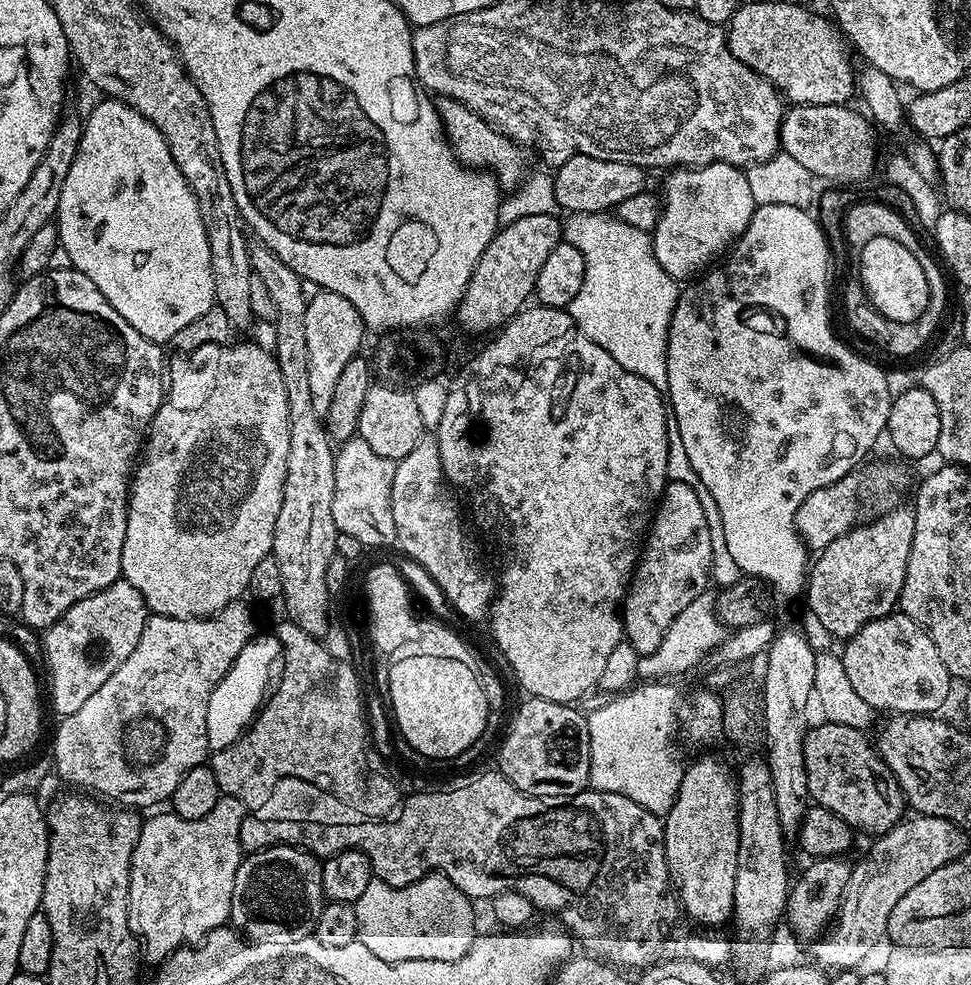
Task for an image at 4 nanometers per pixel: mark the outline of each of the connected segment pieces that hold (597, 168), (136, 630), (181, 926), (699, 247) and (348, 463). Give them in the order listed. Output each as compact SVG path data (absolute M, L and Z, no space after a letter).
M575 156L565 164L559 165L552 176L554 186L554 198L565 213L577 212L602 212L611 213L626 198L645 191L645 169L630 162L610 162L602 158L590 158L589 156Z
M116 580L106 590L82 598L61 620L55 620L43 633L44 656L48 659L48 676L52 679L50 708L63 718L74 714L82 702L134 654L138 638L149 618L148 603L143 594L128 580Z
M221 795L220 801L218 802L218 806L214 806L214 810L210 810L210 814L206 814L206 818L198 818L197 820L187 820L186 818L182 818L181 816L176 815L175 812L171 810L165 810L165 812L157 811L155 814L157 816L152 816L149 820L145 819L143 823L140 825L140 833L138 834L138 842L134 846L134 850L132 851L132 874L128 877L128 918L132 922L132 930L136 933L137 937L142 941L142 956L149 960L152 963L152 966L159 966L164 963L165 960L168 959L169 956L175 954L175 952L179 948L183 948L185 946L195 945L197 942L204 939L205 936L208 935L209 932L213 932L215 928L223 928L225 925L229 923L230 917L232 915L232 895L234 894L234 874L238 874L238 866L240 865L242 859L242 849L240 847L240 831L242 830L242 822L244 821L246 815L246 809L242 802L238 802L238 798L230 798L226 795Z
M704 164L701 168L680 166L669 171L667 176L668 181L664 184L664 196L662 192L660 221L650 233L652 253L658 266L662 266L662 270L666 270L666 274L670 274L672 280L688 282L699 277L713 261L723 257L740 239L750 218L756 213L757 205L753 195L750 194L750 185L745 169L734 164Z
M359 434L343 441L335 449L334 462L334 522L336 531L350 534L364 544L365 549L384 548L396 544L392 487L396 461L382 458Z

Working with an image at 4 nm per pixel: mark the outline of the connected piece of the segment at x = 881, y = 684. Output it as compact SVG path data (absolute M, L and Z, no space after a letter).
M893 611L891 616L883 616L871 620L862 630L847 637L848 644L842 651L846 678L850 678L850 686L854 686L854 694L862 698L874 710L880 708L884 714L907 714L909 716L927 716L939 713L939 708L948 700L952 692L954 678L946 670L946 662L942 662L938 650L934 650L934 642L930 634L918 622L911 620L903 612Z

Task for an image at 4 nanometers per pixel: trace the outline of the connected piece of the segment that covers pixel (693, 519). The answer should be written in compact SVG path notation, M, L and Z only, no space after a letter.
M677 480L665 484L654 509L646 539L643 541L636 570L632 573L632 583L628 585L628 592L624 596L622 605L626 643L634 646L634 650L641 657L654 655L657 646L663 640L663 635L666 634L667 627L674 618L709 587L708 571L711 561L710 526L706 526L706 514L698 502L698 494L690 490L690 486Z

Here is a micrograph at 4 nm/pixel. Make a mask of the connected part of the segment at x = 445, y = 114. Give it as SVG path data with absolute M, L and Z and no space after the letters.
M441 99L436 104L436 112L440 115L440 121L444 123L444 135L448 137L448 144L461 164L491 172L496 178L496 183L504 190L514 189L524 181L526 169L524 156L520 153L523 151L515 140L503 136L497 128L487 124L478 113L456 100Z

